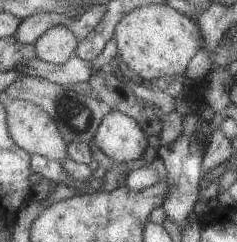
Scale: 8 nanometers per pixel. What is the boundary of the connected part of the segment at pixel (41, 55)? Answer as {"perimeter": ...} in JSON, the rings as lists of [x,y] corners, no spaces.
{"perimeter":[[[60,24],[47,29],[33,47],[39,60],[63,65],[73,56],[77,44],[76,36]]]}

